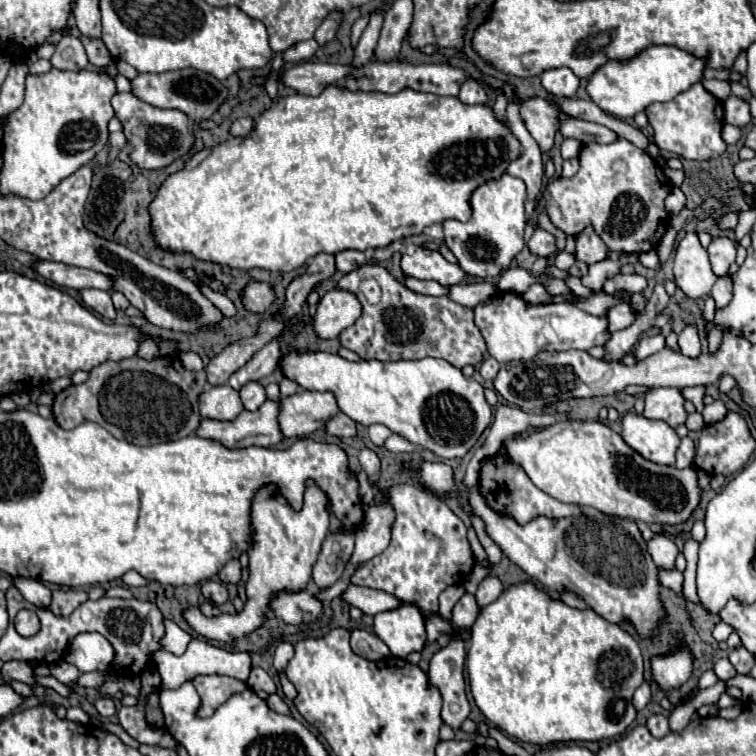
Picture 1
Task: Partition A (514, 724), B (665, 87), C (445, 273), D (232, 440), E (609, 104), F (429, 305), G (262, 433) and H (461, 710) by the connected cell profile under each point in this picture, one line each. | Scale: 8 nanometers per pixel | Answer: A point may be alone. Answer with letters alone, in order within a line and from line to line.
A
B E
C
D G
F
H

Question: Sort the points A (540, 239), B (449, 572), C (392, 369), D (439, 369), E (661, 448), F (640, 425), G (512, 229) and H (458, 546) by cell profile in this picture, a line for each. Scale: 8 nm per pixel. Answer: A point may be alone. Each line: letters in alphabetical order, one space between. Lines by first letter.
A
B H
C D
E F
G

